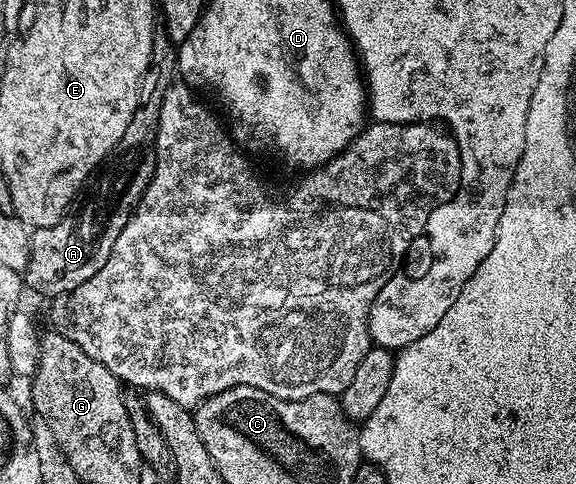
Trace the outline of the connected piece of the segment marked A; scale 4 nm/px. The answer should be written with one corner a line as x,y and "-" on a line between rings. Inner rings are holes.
156,95
148,100
146,97
140,103
125,134
105,161
105,167
102,169
103,180
96,182
95,196
104,200
111,209
100,220
91,220
91,200
83,194
74,201
73,210
68,211
52,228
36,228
31,232
29,266
25,273
28,289
32,288
48,298
66,296
68,292
81,286
81,282
89,282
89,278
93,278
93,274
97,274
97,270
105,266
113,250
113,242
117,242
117,234
125,230
125,222
129,222
135,212
135,207
155,172
155,135
159,125
159,102
160,97

